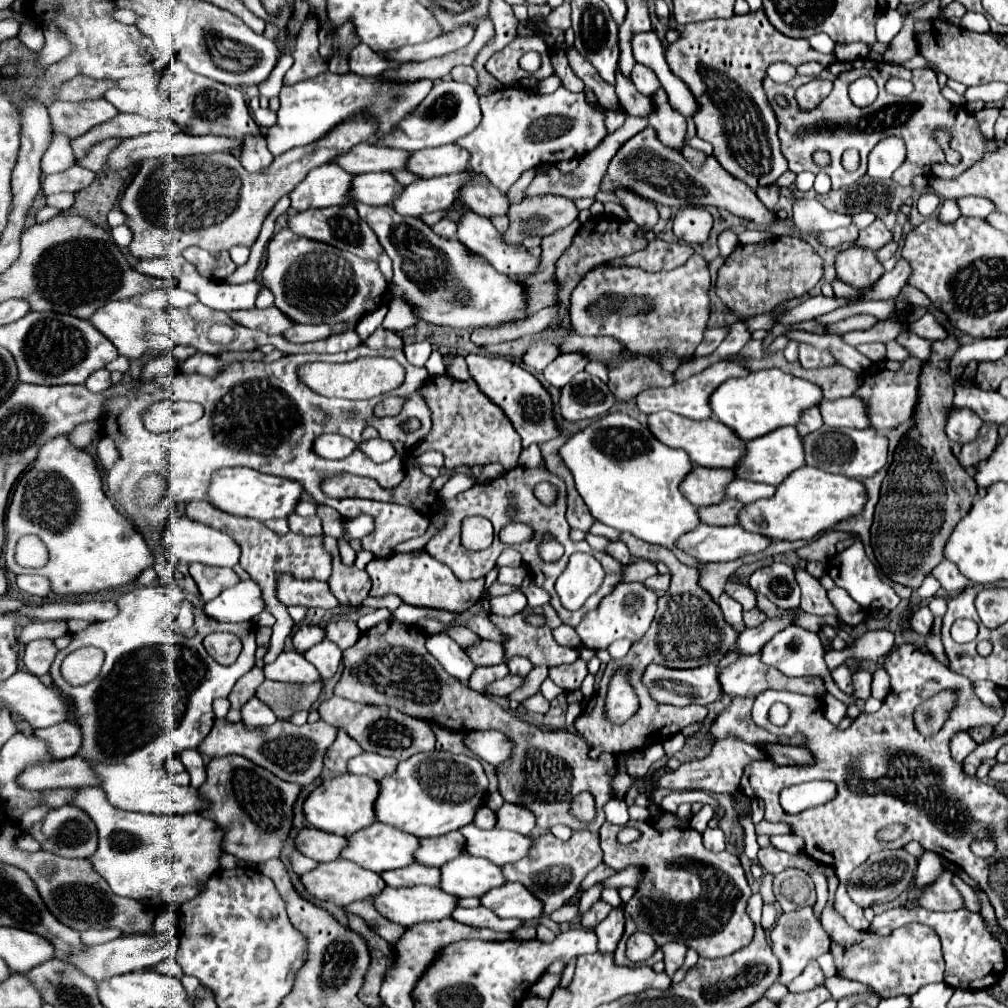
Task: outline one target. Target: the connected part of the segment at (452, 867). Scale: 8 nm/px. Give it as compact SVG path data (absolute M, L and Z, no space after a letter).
M461 854L457 860L451 860L441 866L441 888L449 894L457 894L461 898L467 896L483 896L491 888L505 884L503 870L485 860Z

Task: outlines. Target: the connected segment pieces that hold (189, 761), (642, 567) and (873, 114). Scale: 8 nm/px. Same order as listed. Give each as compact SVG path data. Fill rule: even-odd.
M189 748L189 750L183 750L179 758L191 776L191 786L199 788L205 782L205 764L203 764L201 752L197 752L197 748Z
M631 562L621 566L621 578L623 582L645 582L649 576L655 576L657 568L651 562Z
M871 58L865 60L851 60L851 62L837 62L827 66L821 72L821 78L831 80L833 82L833 92L811 112L803 112L799 110L793 94L795 90L809 82L807 76L795 76L791 82L787 84L777 84L771 78L765 78L765 92L769 98L775 96L783 96L787 102L787 108L781 108L779 104L773 104L773 110L777 114L779 120L779 140L781 140L781 150L789 162L789 170L799 174L803 170L809 170L813 174L825 172L831 176L833 180L833 188L841 188L841 186L849 186L853 184L857 178L861 178L865 174L865 162L867 162L867 154L871 152L871 148L885 136L901 136L905 140L907 146L907 160L903 162L903 166L897 170L897 184L901 186L911 186L913 178L923 174L923 176L931 176L935 170L931 166L935 164L945 164L945 152L939 148L939 144L933 138L933 130L937 126L943 126L947 130L951 130L953 140L951 140L951 148L961 152L963 162L959 166L951 168L951 178L957 178L965 168L973 166L977 160L981 160L987 152L995 152L997 144L995 140L987 140L981 130L977 128L977 118L975 114L971 114L967 110L965 104L957 104L955 106L941 96L939 92L939 84L937 84L937 76L931 70L907 70L903 66L895 66L895 64L887 64L887 62L875 62ZM861 76L871 76L877 86L879 86L879 96L875 100L875 104L869 104L865 108L859 108L851 102L849 98L849 84L855 82ZM891 76L897 78L905 78L911 80L915 84L915 90L911 96L901 98L901 96L893 96L885 90L885 84ZM847 148L855 148L861 156L859 168L855 172L849 172L843 168L841 164L841 154ZM817 150L825 150L831 154L831 164L829 166L817 166L813 162L813 154Z

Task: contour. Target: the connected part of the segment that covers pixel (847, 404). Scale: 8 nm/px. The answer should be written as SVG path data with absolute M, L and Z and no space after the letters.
M839 398L839 400L823 400L819 404L821 416L827 426L845 426L845 428L867 428L869 414L867 406L861 398Z

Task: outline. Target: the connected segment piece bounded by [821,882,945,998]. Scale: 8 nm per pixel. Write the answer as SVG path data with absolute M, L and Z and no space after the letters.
M827 882L827 884L829 884L829 902L821 912L821 924L831 938L829 952L835 958L839 978L869 984L883 998L891 998L899 994L911 996L925 984L943 982L945 962L941 954L939 936L933 928L923 924L907 924L893 930L889 936L881 936L869 930L855 930L835 910L837 882Z

